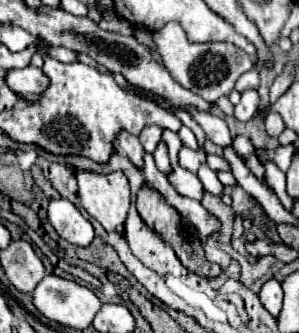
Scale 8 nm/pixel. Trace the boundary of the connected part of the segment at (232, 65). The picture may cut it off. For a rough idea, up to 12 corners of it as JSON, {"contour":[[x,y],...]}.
{"contour":[[177,22],[153,34],[183,88],[215,104],[253,68],[229,42],[193,44]]}

